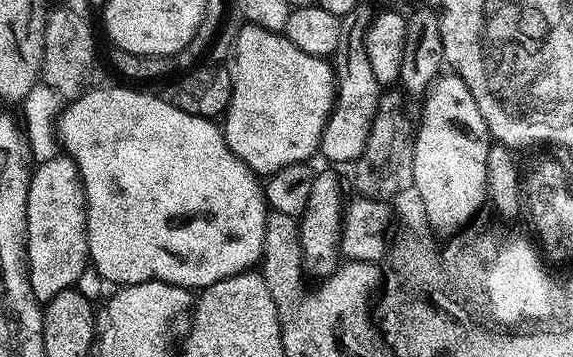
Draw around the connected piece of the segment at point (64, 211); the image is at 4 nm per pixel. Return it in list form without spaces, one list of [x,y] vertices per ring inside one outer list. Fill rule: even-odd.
[[[59,153],[33,168],[28,185],[28,209],[26,210],[26,272],[30,274],[32,293],[39,303],[46,304],[56,293],[69,291],[75,286],[80,273],[88,266],[90,250],[86,232],[86,187],[80,177],[80,169],[70,156]]]

